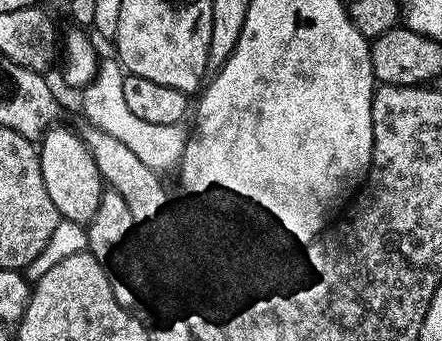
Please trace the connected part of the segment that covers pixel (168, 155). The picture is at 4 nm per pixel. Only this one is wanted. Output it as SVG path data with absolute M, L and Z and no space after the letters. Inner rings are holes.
M101 60L96 70L96 78L90 84L84 86L79 94L80 105L84 108L84 121L93 125L95 129L106 131L106 135L114 135L125 147L138 155L138 160L146 163L150 171L161 175L168 175L168 172L179 166L182 155L188 146L190 129L184 123L146 123L146 119L138 119L133 115L130 107L126 107L126 98L122 92L122 83L126 76L119 60Z

